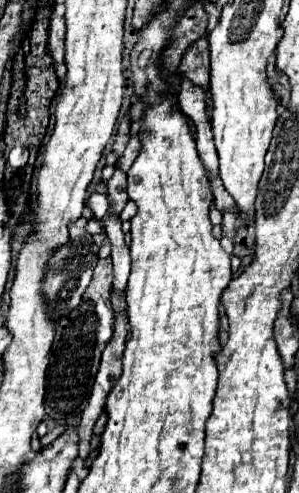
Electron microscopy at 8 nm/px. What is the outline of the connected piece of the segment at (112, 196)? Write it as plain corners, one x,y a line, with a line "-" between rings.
119,162
115,164
115,172
111,176
111,180
107,182
107,190
109,190
109,204
111,204
111,212
115,216
121,214
123,206
127,204
129,196
127,196
127,174
119,168

